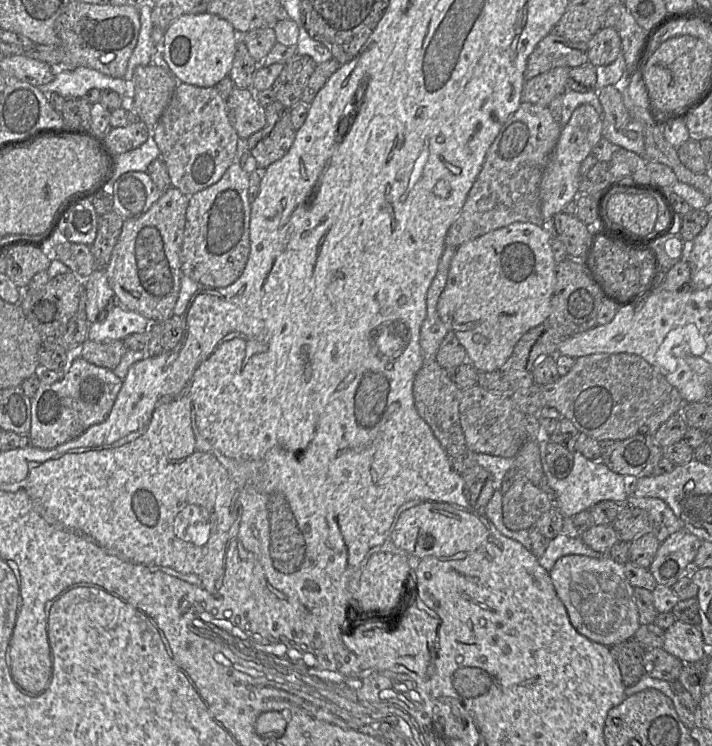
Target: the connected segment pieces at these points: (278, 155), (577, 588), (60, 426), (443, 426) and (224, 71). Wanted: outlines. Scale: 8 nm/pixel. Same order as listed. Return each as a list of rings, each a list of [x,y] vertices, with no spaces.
[[[278,101],[265,106],[265,126],[247,139],[259,169],[280,160],[291,148],[297,130],[292,124],[290,109]]]
[[[566,555],[559,558],[549,571],[556,593],[574,628],[581,635],[607,647],[633,638],[641,625],[634,587],[626,578],[624,565],[607,555],[600,558]]]
[[[72,355],[63,378],[53,384],[40,384],[31,398],[29,445],[53,449],[103,422],[114,405],[122,381],[112,370],[96,366],[79,355]]]
[[[425,359],[413,381],[414,405],[419,416],[431,428],[449,458],[466,449],[465,438],[460,424],[459,404],[462,390],[451,380],[448,373],[434,359]]]
[[[204,12],[177,18],[165,31],[160,48],[172,75],[179,83],[215,87],[229,76],[240,35],[227,20]]]

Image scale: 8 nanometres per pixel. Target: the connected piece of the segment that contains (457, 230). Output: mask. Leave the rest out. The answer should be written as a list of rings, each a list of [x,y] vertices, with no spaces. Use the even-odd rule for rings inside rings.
[[[527,102],[520,104],[488,149],[481,172],[473,183],[459,215],[447,231],[445,246],[458,247],[515,222],[543,224],[540,182],[561,128],[548,107]]]

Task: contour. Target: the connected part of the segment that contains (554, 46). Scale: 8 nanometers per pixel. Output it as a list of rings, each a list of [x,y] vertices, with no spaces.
[[[551,32],[528,57],[524,78],[526,81],[557,67],[575,68],[587,63],[587,43],[571,42]]]

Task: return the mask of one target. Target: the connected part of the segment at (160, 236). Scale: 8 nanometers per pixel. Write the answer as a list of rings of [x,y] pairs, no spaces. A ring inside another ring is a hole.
[[[170,187],[142,216],[125,219],[112,250],[106,277],[117,302],[150,322],[167,320],[173,314],[181,284],[180,252],[189,196]]]

